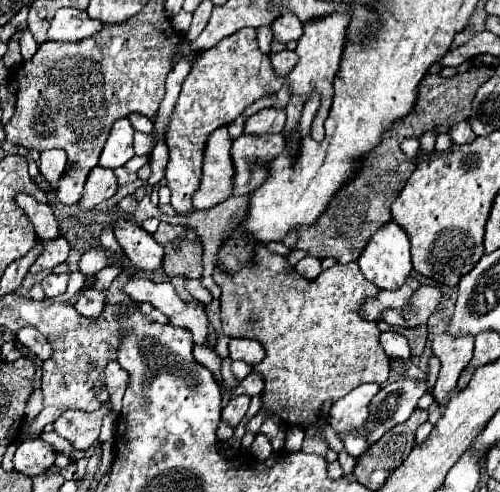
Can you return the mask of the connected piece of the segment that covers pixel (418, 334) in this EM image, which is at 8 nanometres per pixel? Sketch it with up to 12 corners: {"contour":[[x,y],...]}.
{"contour":[[379,321],[381,331],[397,331],[407,337],[411,355],[425,351],[427,325],[391,327]]}

